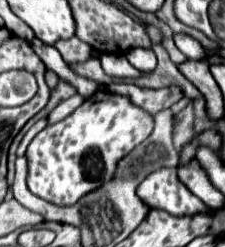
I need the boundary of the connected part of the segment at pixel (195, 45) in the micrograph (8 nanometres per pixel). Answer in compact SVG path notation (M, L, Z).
M176 33L176 35L174 35L174 43L176 43L176 47L178 47L188 59L204 59L204 47L202 47L196 39L192 39L192 37L188 37L188 35L182 35L182 33Z

